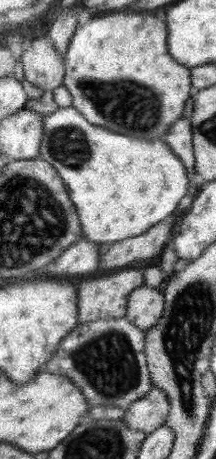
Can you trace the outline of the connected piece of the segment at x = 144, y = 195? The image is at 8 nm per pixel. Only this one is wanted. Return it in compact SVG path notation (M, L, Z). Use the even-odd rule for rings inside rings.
M72 107L59 108L43 117L43 134L39 156L58 171L66 183L68 195L75 205L83 237L109 246L123 239L142 235L168 215L180 210L180 199L188 193L188 172L177 155L162 141L132 139L104 131L90 123Z

